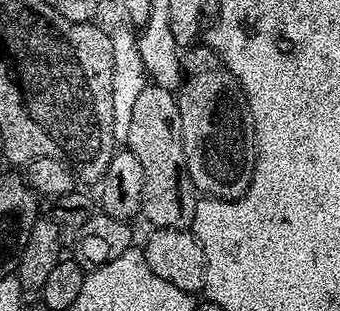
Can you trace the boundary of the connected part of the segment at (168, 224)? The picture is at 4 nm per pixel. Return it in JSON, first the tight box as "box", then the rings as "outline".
{"box":[125,84,184,230],"outline":[[[148,84],[147,87],[141,89],[137,96],[133,100],[133,104],[131,106],[131,112],[129,114],[129,120],[127,122],[127,142],[125,142],[126,147],[132,152],[133,155],[139,160],[141,163],[141,168],[143,170],[143,184],[141,185],[141,196],[140,196],[140,217],[145,218],[150,224],[150,227],[153,227],[157,230],[177,230],[180,229],[184,224],[183,222],[183,208],[181,206],[181,200],[179,198],[179,176],[181,180],[181,173],[184,169],[184,152],[183,152],[183,144],[182,137],[178,133],[178,121],[179,121],[179,102],[176,102],[176,95],[167,90],[164,87],[157,86],[154,84]]]}

